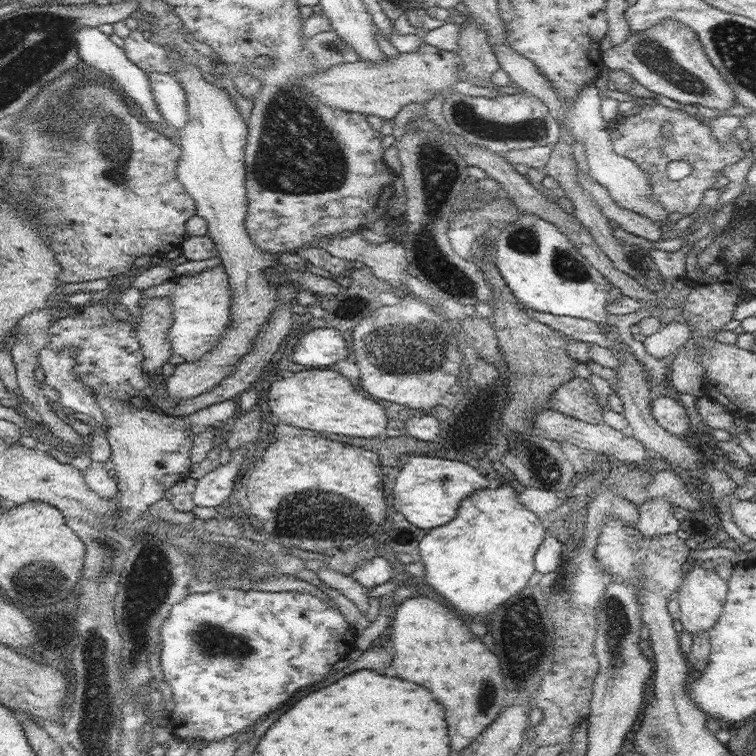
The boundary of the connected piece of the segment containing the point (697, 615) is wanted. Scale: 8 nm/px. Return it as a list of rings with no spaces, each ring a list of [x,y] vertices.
[[[701,563],[691,564],[685,568],[683,582],[679,586],[678,602],[680,606],[680,622],[683,630],[690,632],[692,636],[698,632],[706,632],[714,628],[718,620],[722,617],[725,608],[725,600],[729,586],[718,573],[705,569]]]

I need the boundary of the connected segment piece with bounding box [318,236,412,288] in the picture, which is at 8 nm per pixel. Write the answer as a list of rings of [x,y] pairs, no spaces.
[[[332,236],[329,238],[322,237],[318,241],[318,247],[323,248],[326,252],[330,252],[332,256],[341,259],[360,261],[371,266],[374,269],[375,276],[384,283],[392,285],[392,287],[406,287],[407,280],[412,277],[408,270],[408,260],[406,260],[406,252],[401,242],[389,240],[382,244],[370,244],[364,240],[364,236],[352,236],[348,238]]]

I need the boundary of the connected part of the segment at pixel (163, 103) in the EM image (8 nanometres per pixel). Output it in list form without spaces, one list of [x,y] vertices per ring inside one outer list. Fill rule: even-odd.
[[[148,73],[147,76],[150,78],[152,95],[162,117],[168,122],[172,132],[180,132],[180,128],[184,128],[190,118],[186,109],[184,87],[172,75]]]

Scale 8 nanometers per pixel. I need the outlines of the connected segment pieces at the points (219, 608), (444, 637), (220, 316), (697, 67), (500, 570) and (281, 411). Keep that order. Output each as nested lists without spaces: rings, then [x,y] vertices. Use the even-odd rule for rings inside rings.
[[[216,588],[210,592],[190,593],[184,600],[174,604],[172,611],[167,617],[167,620],[162,623],[160,628],[159,657],[161,669],[164,674],[164,680],[172,688],[172,698],[175,702],[175,708],[171,712],[167,723],[171,725],[179,738],[187,741],[195,739],[204,739],[208,741],[217,741],[226,736],[236,734],[236,732],[244,733],[247,726],[250,726],[254,720],[258,720],[262,714],[268,714],[272,710],[276,710],[282,702],[286,702],[298,688],[314,684],[324,680],[324,676],[332,670],[332,666],[336,662],[342,660],[354,648],[356,633],[351,624],[346,622],[345,617],[337,608],[330,607],[324,600],[308,594],[308,591],[257,591],[243,590],[234,588],[226,590],[225,588]]]
[[[424,596],[406,599],[392,611],[388,646],[390,644],[396,650],[392,662],[392,666],[396,668],[396,676],[428,688],[434,694],[434,698],[444,706],[452,750],[466,748],[476,734],[484,732],[488,724],[497,720],[504,706],[504,696],[508,694],[500,676],[500,660],[448,608]]]
[[[222,264],[208,268],[195,275],[173,277],[169,282],[150,289],[150,294],[156,298],[170,298],[174,323],[168,331],[172,342],[173,354],[178,354],[186,362],[194,362],[210,351],[230,327],[230,303],[232,293],[229,290],[228,274]]]
[[[668,18],[643,32],[630,29],[623,44],[602,52],[601,61],[609,69],[624,70],[634,82],[637,81],[648,90],[692,108],[708,106],[722,112],[736,106],[732,88],[706,57],[698,36],[678,20]]]
[[[502,485],[496,490],[486,488],[470,494],[462,500],[456,520],[449,524],[429,529],[420,540],[417,557],[425,566],[426,584],[448,600],[456,610],[468,616],[476,616],[480,610],[498,610],[510,596],[526,588],[530,576],[534,574],[536,550],[545,538],[542,520],[532,510],[527,510],[519,502],[518,491]]]
[[[309,367],[286,379],[271,384],[268,404],[275,421],[300,426],[316,432],[334,432],[346,436],[374,438],[386,430],[385,406],[375,398],[354,389],[340,372],[328,368]]]

